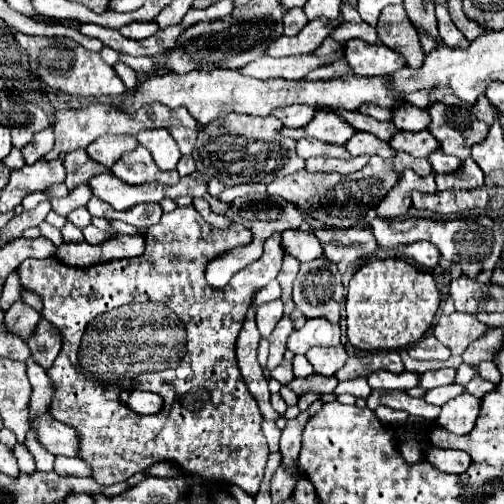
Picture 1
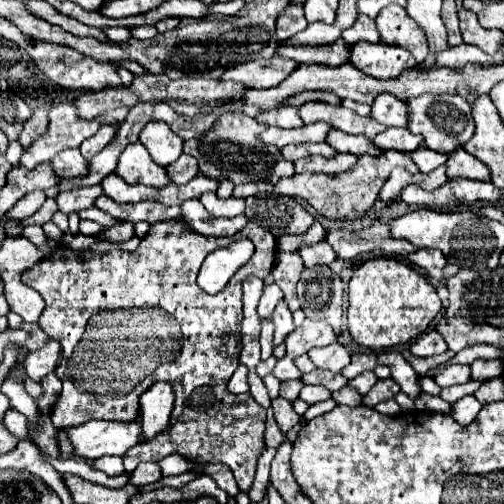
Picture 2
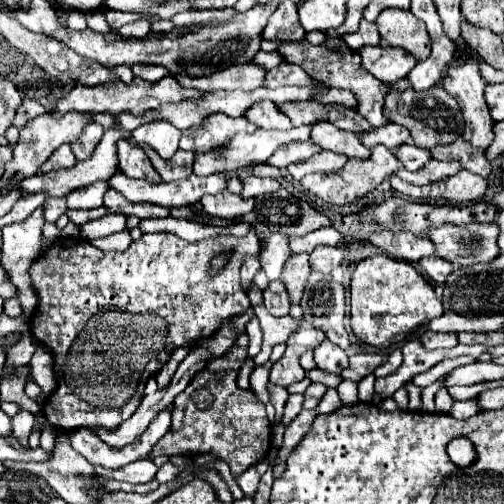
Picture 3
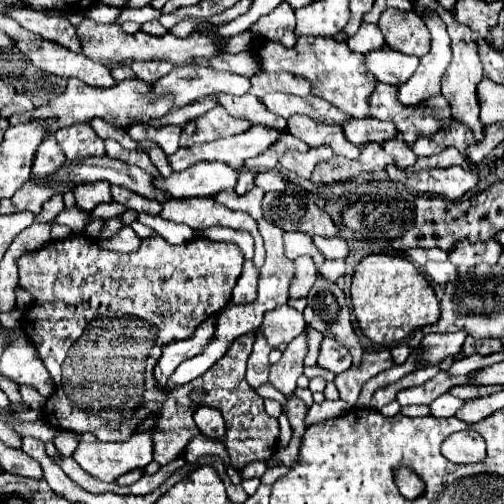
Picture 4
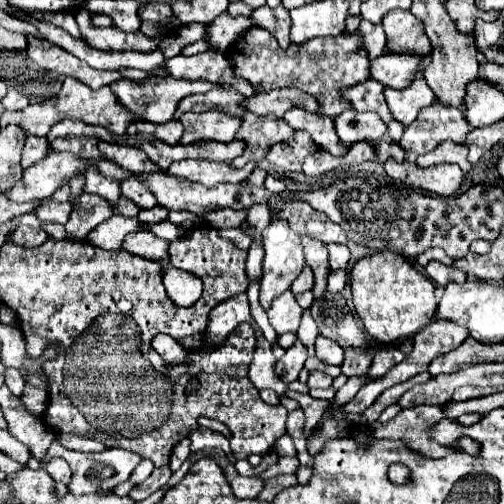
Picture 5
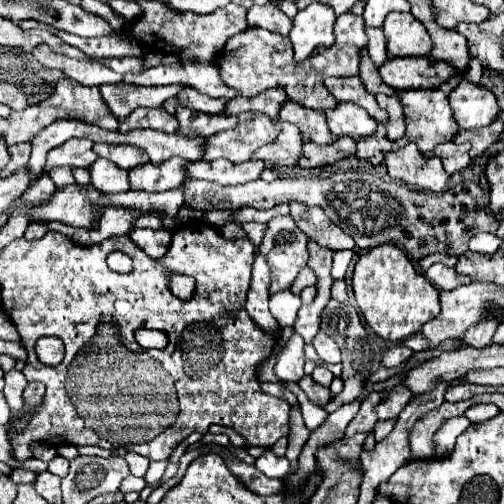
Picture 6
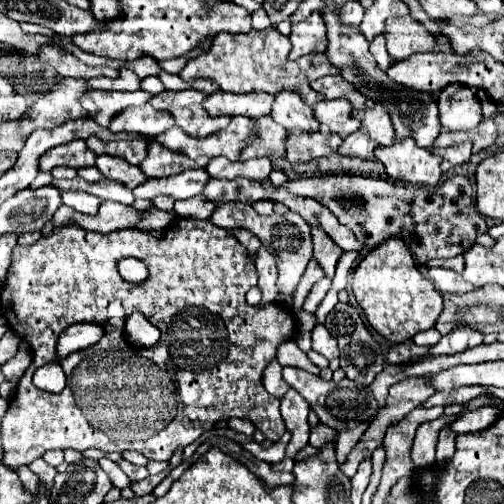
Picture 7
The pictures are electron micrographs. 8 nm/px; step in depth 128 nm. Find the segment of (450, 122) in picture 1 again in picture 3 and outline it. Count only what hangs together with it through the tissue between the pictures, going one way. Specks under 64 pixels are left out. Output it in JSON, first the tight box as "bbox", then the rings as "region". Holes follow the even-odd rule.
{"bbox":[384,86,464,150],"region":[[[438,86],[424,90],[424,92],[390,90],[390,94],[386,96],[384,114],[392,122],[408,128],[412,138],[414,138],[414,144],[418,148],[430,150],[438,144],[450,144],[452,140],[458,140],[464,132],[464,118],[462,118],[462,112],[458,108],[458,102],[444,88],[438,88]]]}

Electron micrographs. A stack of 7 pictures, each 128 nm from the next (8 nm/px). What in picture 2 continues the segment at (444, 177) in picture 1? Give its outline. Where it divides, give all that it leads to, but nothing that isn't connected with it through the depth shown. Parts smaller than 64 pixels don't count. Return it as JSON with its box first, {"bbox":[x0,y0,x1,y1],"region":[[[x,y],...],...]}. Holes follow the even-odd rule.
{"bbox":[446,148,490,182],"region":[[[458,148],[456,152],[448,156],[446,172],[448,172],[448,180],[456,180],[456,178],[470,178],[470,180],[480,180],[480,182],[490,180],[488,168],[478,158],[468,154],[464,148]]]}

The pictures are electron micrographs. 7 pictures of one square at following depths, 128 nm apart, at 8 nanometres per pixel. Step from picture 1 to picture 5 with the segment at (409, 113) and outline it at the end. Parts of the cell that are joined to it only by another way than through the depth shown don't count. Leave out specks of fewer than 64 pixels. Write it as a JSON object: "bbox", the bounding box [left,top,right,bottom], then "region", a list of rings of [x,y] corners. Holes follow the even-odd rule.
{"bbox":[228,28,370,116],"region":[[[250,28],[244,36],[240,36],[228,54],[232,58],[234,70],[238,78],[246,78],[250,84],[260,90],[272,88],[298,88],[302,92],[312,94],[320,102],[320,110],[326,116],[338,116],[340,112],[352,108],[342,96],[344,88],[352,88],[370,78],[370,60],[362,48],[362,40],[358,32],[340,34],[337,37],[317,37],[306,42],[308,58],[304,58],[304,44],[290,46],[282,50],[276,44],[276,38],[268,34],[264,28]],[[308,78],[308,80],[306,80]]]}

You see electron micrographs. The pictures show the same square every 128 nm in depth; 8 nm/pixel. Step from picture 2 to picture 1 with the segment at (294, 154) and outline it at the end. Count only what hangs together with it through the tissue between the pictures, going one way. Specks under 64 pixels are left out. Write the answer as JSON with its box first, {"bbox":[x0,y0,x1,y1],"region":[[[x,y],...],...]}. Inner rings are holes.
{"bbox":[298,138,350,158],"region":[[[312,138],[300,140],[298,142],[298,154],[302,158],[310,158],[310,156],[332,156],[332,158],[350,158],[348,150],[344,146],[336,146],[336,144],[324,144]]]}

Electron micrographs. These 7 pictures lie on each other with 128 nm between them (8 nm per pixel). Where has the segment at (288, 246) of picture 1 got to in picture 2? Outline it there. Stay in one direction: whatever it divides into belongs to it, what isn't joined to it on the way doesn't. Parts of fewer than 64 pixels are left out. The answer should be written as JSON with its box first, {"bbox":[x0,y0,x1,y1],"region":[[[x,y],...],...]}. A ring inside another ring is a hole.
{"bbox":[298,242,336,266],"region":[[[316,242],[316,244],[310,244],[310,246],[306,246],[306,244],[302,244],[300,246],[300,250],[298,250],[298,254],[300,254],[300,258],[302,258],[302,262],[304,262],[304,266],[318,266],[318,264],[330,264],[334,258],[336,258],[336,254],[332,252],[332,248],[330,248],[330,244],[328,242]]]}

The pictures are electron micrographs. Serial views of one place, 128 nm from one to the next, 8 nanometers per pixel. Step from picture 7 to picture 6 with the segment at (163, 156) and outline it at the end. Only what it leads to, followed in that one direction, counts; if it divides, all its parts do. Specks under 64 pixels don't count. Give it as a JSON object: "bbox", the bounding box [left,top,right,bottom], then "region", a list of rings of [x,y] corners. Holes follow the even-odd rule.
{"bbox":[128,158,186,192],"region":[[[170,158],[162,164],[144,164],[142,168],[134,168],[128,174],[128,182],[132,190],[146,190],[146,192],[162,192],[176,188],[186,178],[184,166],[186,162],[180,158]]]}

